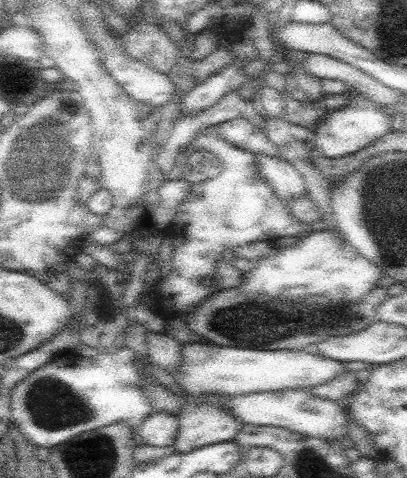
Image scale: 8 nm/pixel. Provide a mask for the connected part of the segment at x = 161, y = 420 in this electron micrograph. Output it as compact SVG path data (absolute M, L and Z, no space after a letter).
M166 412L152 413L137 432L140 444L166 448L175 442L179 432L178 416Z

